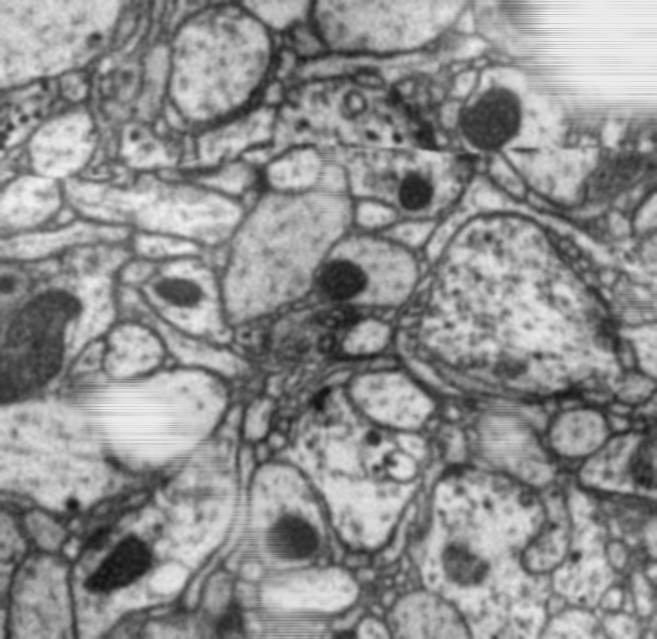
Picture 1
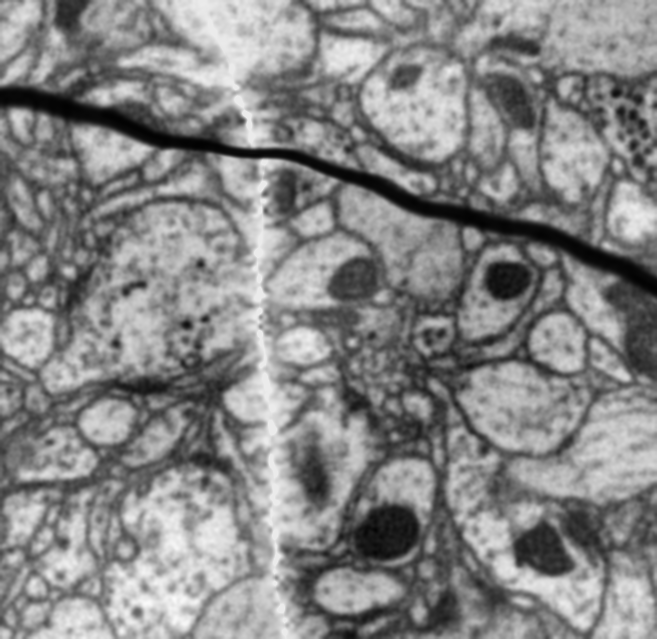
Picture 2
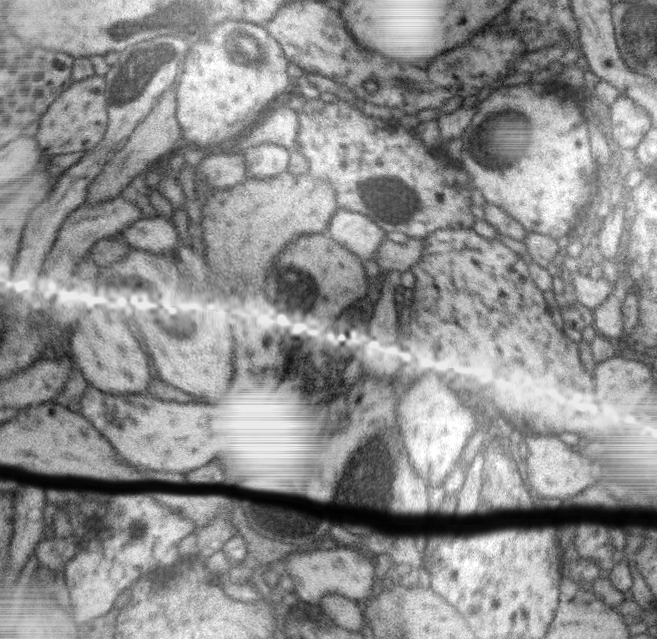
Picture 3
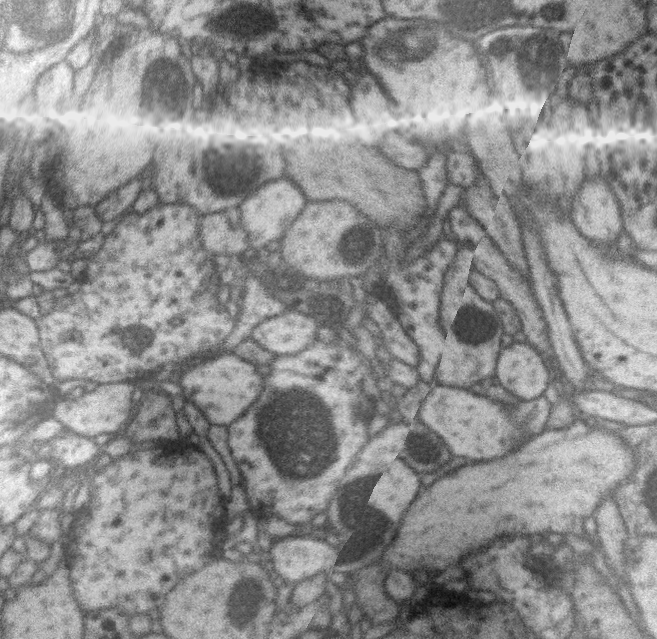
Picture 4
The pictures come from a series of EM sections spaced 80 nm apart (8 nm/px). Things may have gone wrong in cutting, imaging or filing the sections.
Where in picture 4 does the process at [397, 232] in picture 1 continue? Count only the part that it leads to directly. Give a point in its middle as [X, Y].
[217, 236]

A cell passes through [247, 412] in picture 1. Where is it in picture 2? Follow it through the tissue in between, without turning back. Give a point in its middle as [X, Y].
[419, 403]

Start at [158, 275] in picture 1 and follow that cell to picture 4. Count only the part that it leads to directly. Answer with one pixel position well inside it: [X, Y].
[464, 344]

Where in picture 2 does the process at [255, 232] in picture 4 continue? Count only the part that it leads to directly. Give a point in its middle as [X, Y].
[312, 223]

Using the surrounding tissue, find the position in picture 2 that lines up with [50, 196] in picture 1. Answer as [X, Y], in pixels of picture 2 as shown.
[620, 224]

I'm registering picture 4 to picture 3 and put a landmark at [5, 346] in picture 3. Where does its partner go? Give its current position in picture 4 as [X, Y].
[610, 376]

